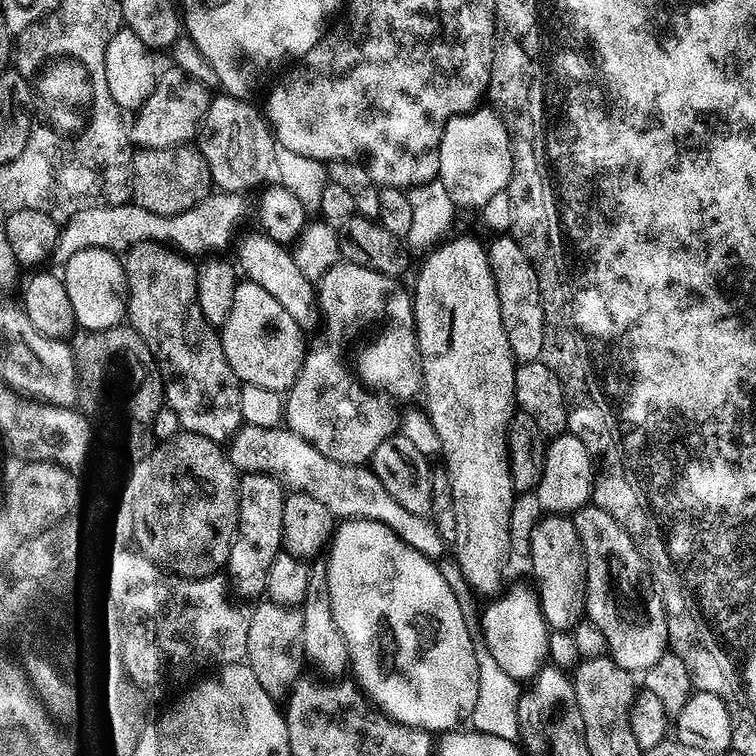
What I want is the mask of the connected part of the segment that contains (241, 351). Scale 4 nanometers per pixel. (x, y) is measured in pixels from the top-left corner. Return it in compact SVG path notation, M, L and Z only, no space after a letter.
M249 280L237 283L234 304L219 333L226 362L230 362L230 370L234 370L241 384L266 386L266 390L284 394L304 365L305 333L271 294Z

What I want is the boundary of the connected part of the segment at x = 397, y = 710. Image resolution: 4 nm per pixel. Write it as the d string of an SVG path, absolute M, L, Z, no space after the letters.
M344 518L337 523L331 545L326 552L327 556L328 589L326 589L326 595L332 607L334 622L340 630L342 638L346 638L351 675L364 695L384 715L392 720L397 720L399 724L405 724L411 728L422 728L429 734L443 734L459 729L463 725L460 723L463 720L465 723L471 717L474 702L478 702L478 662L474 654L476 640L473 629L468 628L466 618L462 618L462 610L458 606L457 599L454 598L453 591L450 590L449 583L440 573L439 563L435 559L422 555L418 550L414 550L414 546L407 544L393 528L383 522L359 518Z

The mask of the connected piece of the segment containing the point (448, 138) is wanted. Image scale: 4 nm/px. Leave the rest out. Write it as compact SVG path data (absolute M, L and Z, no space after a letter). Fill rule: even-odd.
M480 106L463 116L450 118L440 143L438 179L446 186L446 194L450 194L457 209L484 208L494 194L507 189L511 177L512 139L508 137L508 127L491 107Z

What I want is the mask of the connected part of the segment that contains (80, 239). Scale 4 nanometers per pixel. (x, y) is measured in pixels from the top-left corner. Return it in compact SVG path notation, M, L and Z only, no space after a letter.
M219 190L213 191L205 200L200 201L190 210L186 210L177 216L163 216L162 214L154 214L138 203L129 202L126 204L113 204L111 206L98 206L97 208L87 208L78 214L74 214L69 220L63 221L62 227L59 229L56 238L56 251L54 253L57 261L63 262L70 259L78 250L86 248L101 248L107 252L117 254L127 253L129 248L135 244L143 242L159 242L167 244L185 254L193 254L192 252L202 252L206 248L224 248L233 243L234 232L232 230L236 226L236 220L244 212L245 197L240 194L229 194Z

